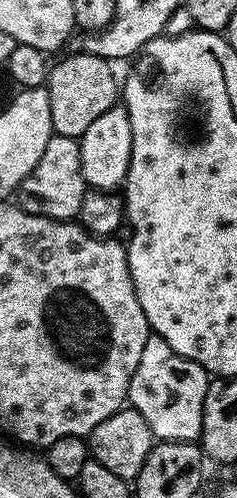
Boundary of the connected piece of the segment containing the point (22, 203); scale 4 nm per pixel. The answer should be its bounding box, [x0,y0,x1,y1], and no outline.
[18,135,85,221]

